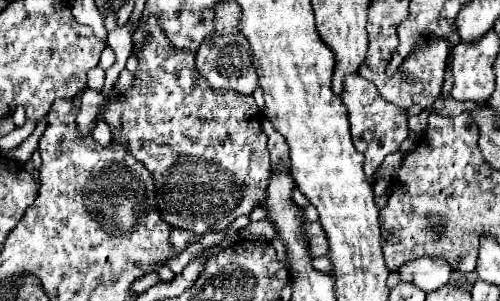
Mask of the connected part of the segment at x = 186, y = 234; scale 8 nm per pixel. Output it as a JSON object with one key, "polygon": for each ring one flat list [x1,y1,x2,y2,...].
{"polygon":[[174,228,174,232,172,232,172,249,176,255,179,255,186,250,189,244,199,239,200,235,195,232]]}

